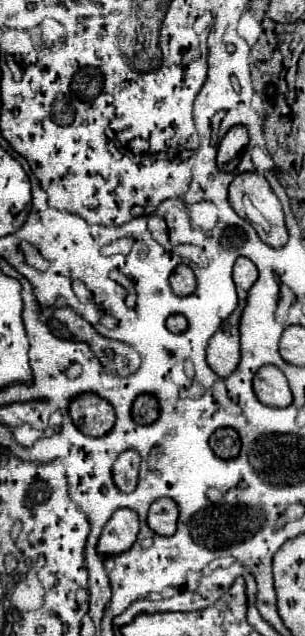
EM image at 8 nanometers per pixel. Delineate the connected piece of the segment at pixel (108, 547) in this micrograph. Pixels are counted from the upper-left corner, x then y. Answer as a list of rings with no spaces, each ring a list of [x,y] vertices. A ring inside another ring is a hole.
[[[117,508],[103,528],[97,544],[97,552],[103,556],[115,556],[133,546],[139,534],[139,516],[131,508]]]

